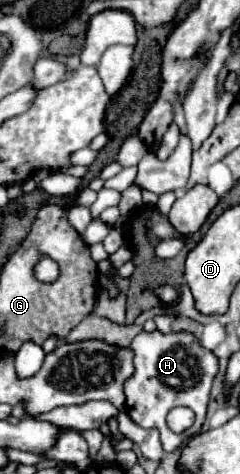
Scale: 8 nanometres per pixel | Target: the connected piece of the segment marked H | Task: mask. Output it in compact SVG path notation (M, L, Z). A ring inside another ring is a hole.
M141 331L131 341L129 349L135 353L135 373L123 383L127 415L143 429L157 429L165 451L181 449L183 443L201 431L205 421L211 383L217 375L217 357L211 351L201 349L191 333L163 335L159 331ZM173 407L189 407L195 413L195 423L183 433L173 433L165 423L165 417Z

